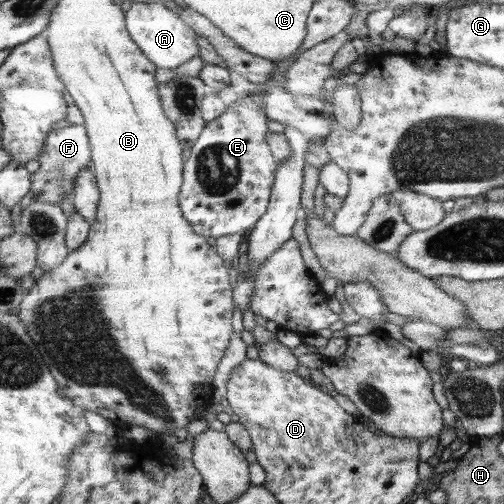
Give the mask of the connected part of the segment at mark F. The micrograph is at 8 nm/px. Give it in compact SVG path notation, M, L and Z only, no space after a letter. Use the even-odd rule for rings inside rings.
M63 124L47 137L39 160L40 167L32 174L32 200L42 200L51 204L61 204L65 196L72 198L76 180L82 170L93 167L92 147L88 128L83 125Z

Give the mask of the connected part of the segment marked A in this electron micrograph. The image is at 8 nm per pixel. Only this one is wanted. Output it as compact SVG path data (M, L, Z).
M133 2L126 12L126 26L130 30L133 41L143 50L147 59L154 62L159 70L175 71L182 64L190 62L201 54L201 48L197 44L195 30L181 20L173 9L167 8L161 3L141 4Z

